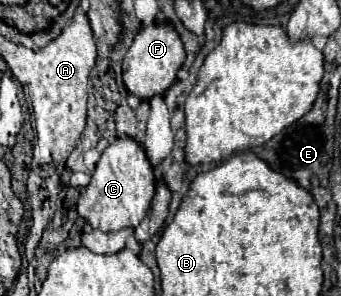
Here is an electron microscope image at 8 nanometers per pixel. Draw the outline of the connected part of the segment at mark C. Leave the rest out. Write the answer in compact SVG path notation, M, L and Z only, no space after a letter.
M117 137L103 153L91 175L91 183L81 191L77 201L79 215L91 227L103 231L119 231L137 227L151 205L155 193L155 175L145 149L133 137Z

